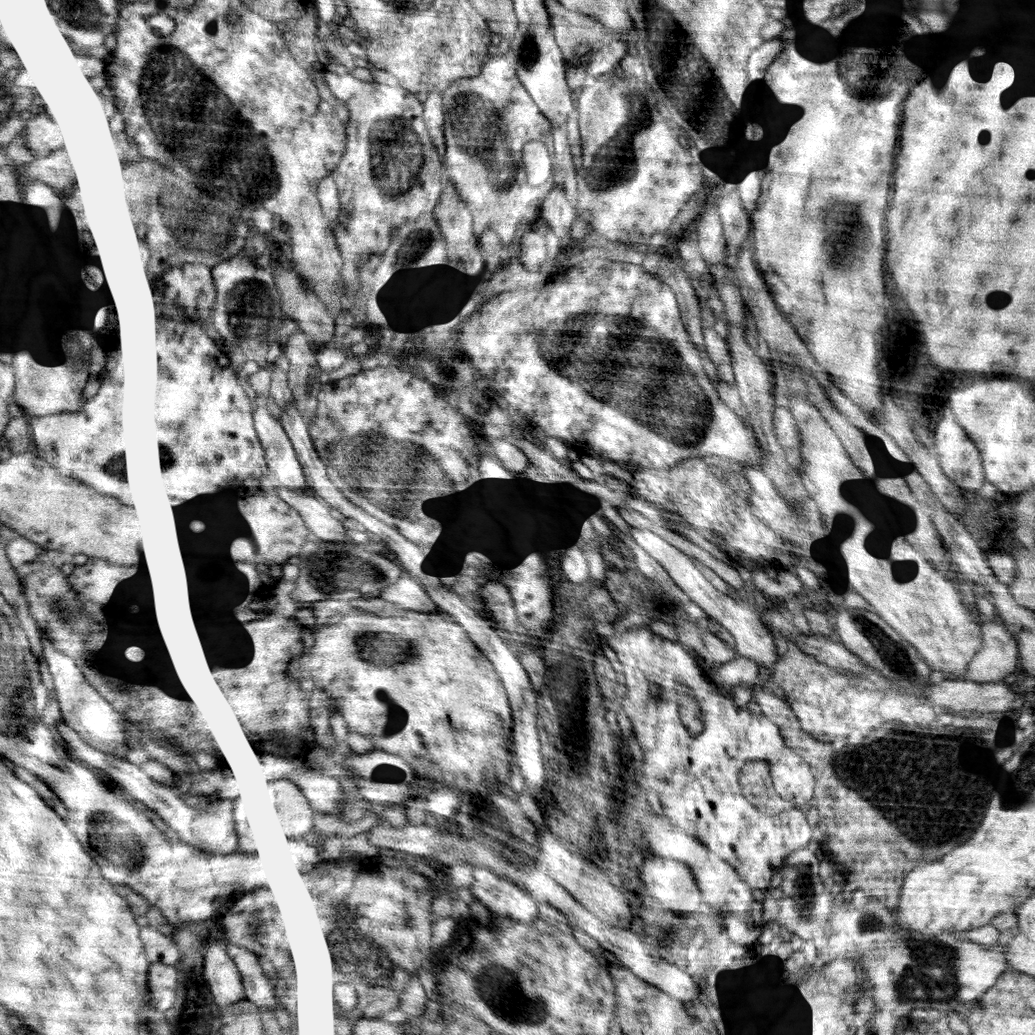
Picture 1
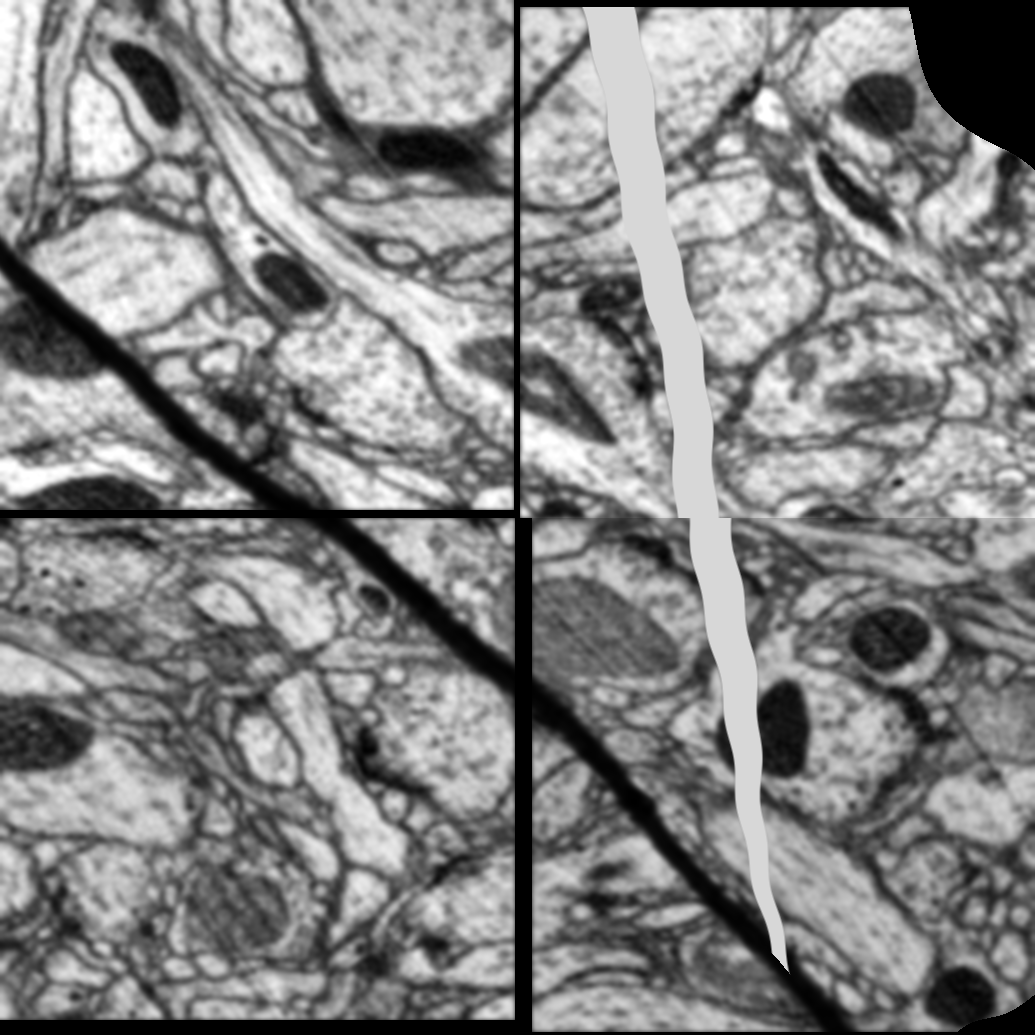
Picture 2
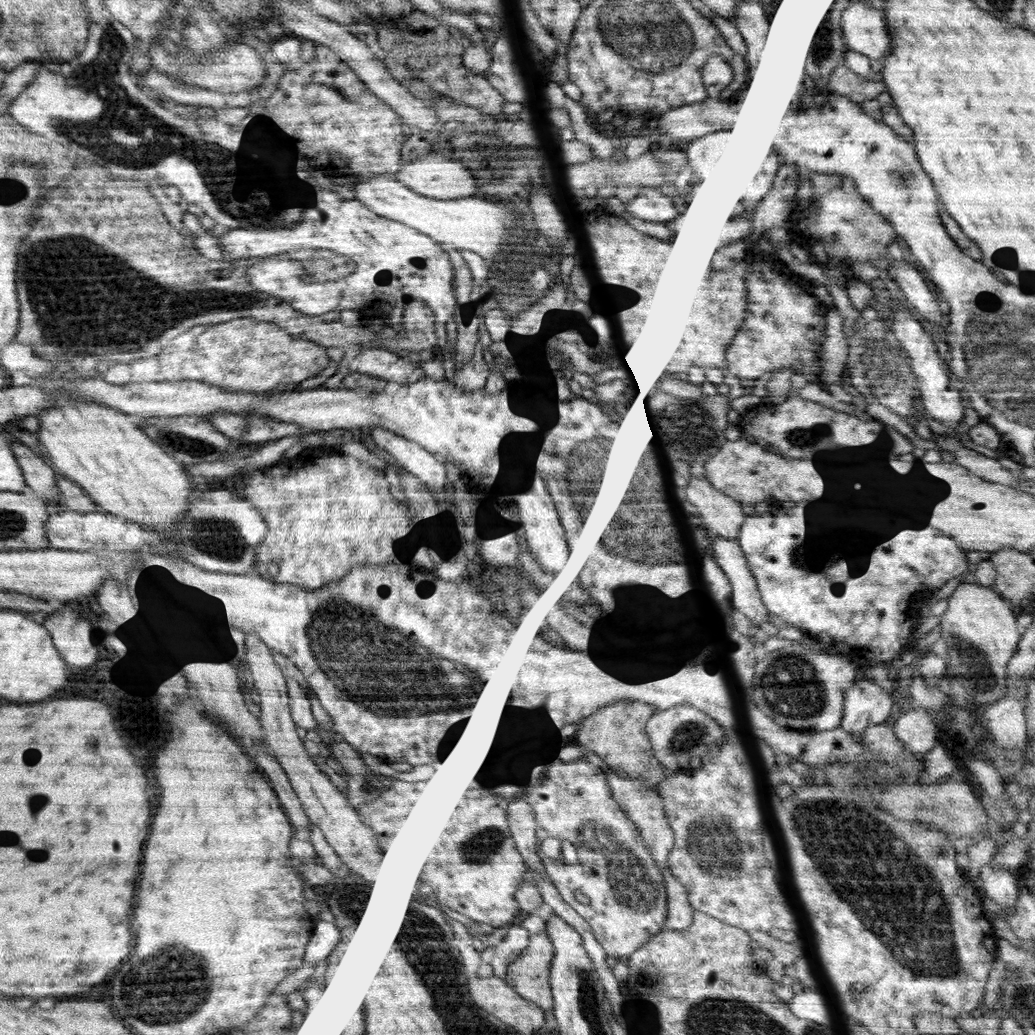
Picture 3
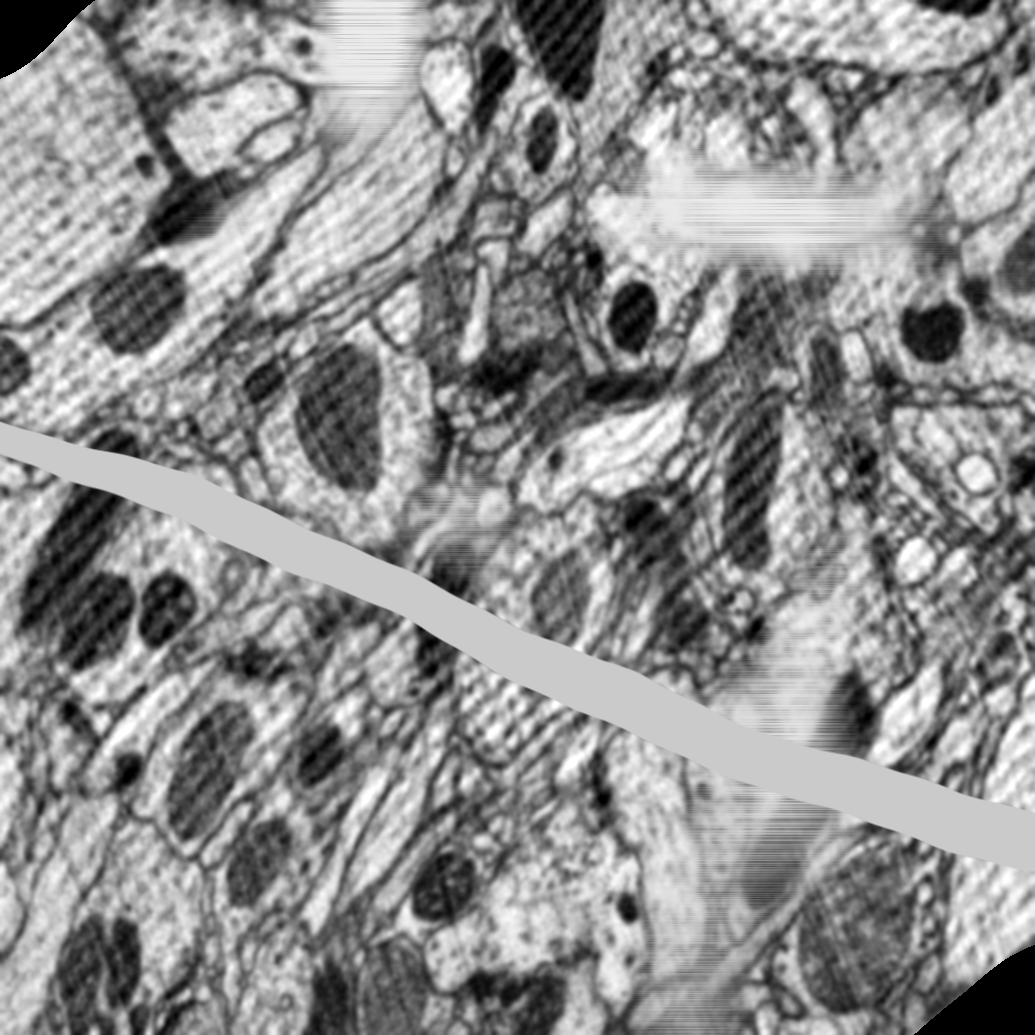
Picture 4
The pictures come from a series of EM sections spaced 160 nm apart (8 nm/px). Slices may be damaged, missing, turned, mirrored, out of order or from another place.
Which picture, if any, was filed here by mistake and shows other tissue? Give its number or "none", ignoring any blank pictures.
none

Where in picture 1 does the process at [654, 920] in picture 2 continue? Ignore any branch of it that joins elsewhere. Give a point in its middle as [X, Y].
[211, 827]

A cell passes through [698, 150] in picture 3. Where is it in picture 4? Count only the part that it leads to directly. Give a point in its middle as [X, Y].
[917, 560]

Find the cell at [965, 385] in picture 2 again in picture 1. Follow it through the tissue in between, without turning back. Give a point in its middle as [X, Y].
[431, 112]

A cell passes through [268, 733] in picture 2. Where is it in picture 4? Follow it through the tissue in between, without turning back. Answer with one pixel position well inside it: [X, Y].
[855, 355]

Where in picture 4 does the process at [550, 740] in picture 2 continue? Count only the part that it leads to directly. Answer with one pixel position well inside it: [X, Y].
[769, 497]

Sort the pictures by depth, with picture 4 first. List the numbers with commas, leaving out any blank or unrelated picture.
4, 1, 3, 2

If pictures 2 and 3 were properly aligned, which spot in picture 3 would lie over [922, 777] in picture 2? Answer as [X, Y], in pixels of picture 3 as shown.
[945, 624]

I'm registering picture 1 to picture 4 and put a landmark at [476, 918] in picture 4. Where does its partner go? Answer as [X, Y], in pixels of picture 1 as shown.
[212, 335]

